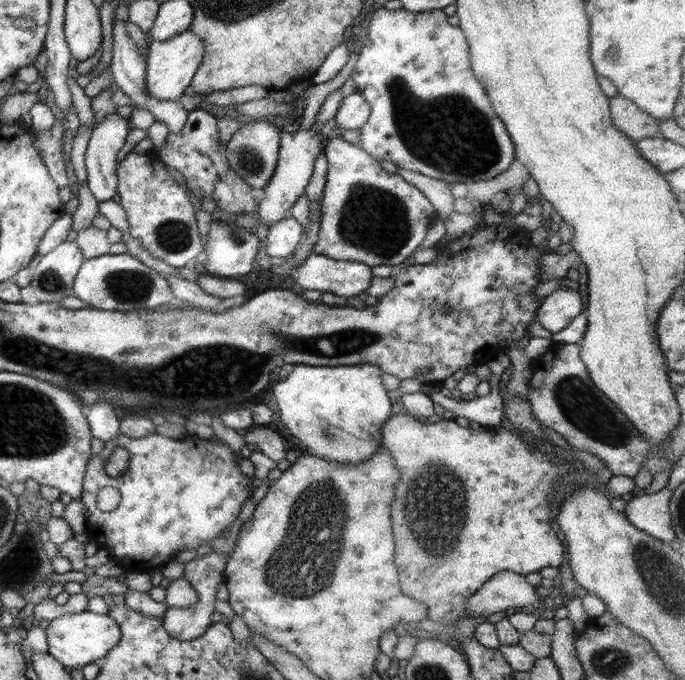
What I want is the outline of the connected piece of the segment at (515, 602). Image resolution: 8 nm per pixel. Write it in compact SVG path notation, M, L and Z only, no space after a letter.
M503 570L487 578L472 596L466 600L464 614L467 617L488 617L508 608L532 606L536 619L544 612L535 587L511 570Z

